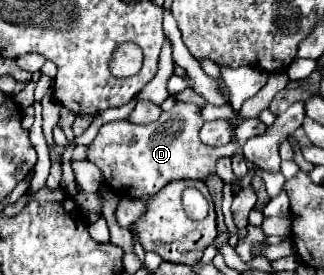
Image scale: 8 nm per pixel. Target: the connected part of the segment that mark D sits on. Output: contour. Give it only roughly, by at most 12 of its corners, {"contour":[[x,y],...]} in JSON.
{"contour":[[176,101],[150,125],[104,123],[88,147],[104,183],[144,199],[206,181],[267,126],[202,145],[202,109]]}

